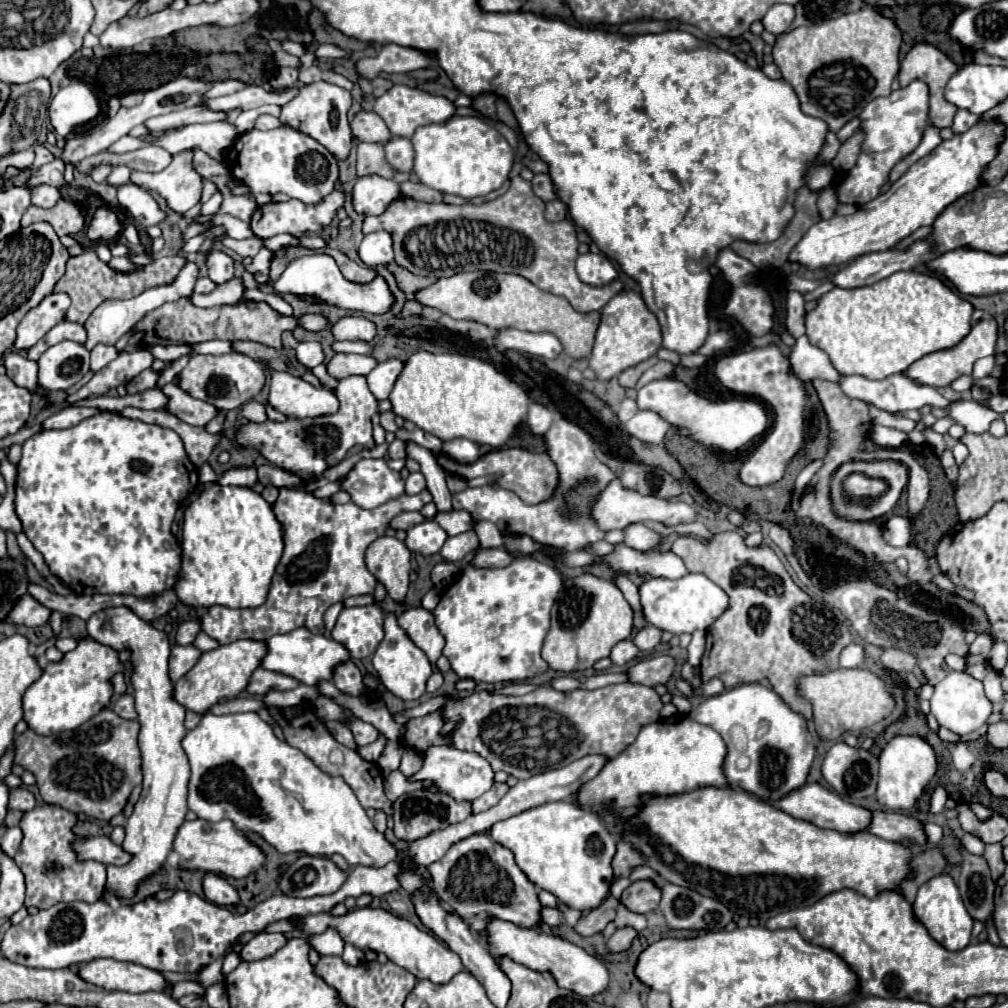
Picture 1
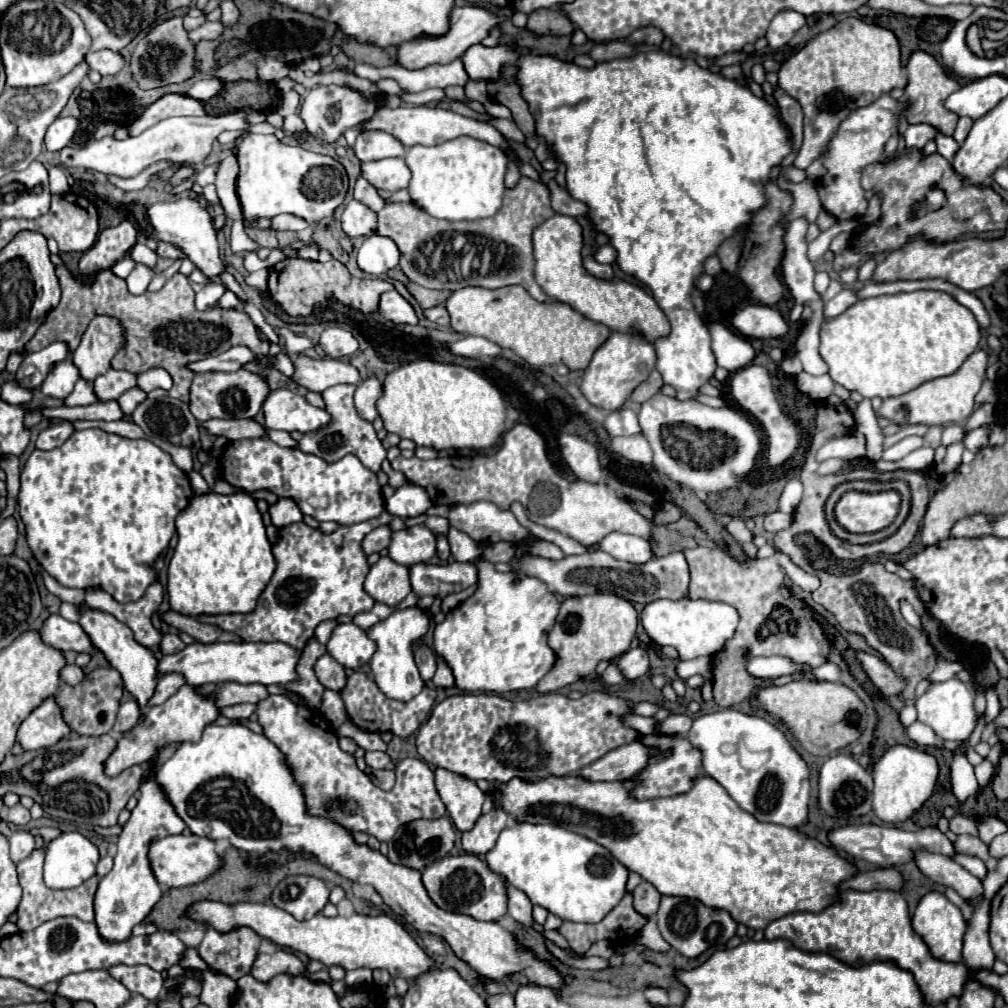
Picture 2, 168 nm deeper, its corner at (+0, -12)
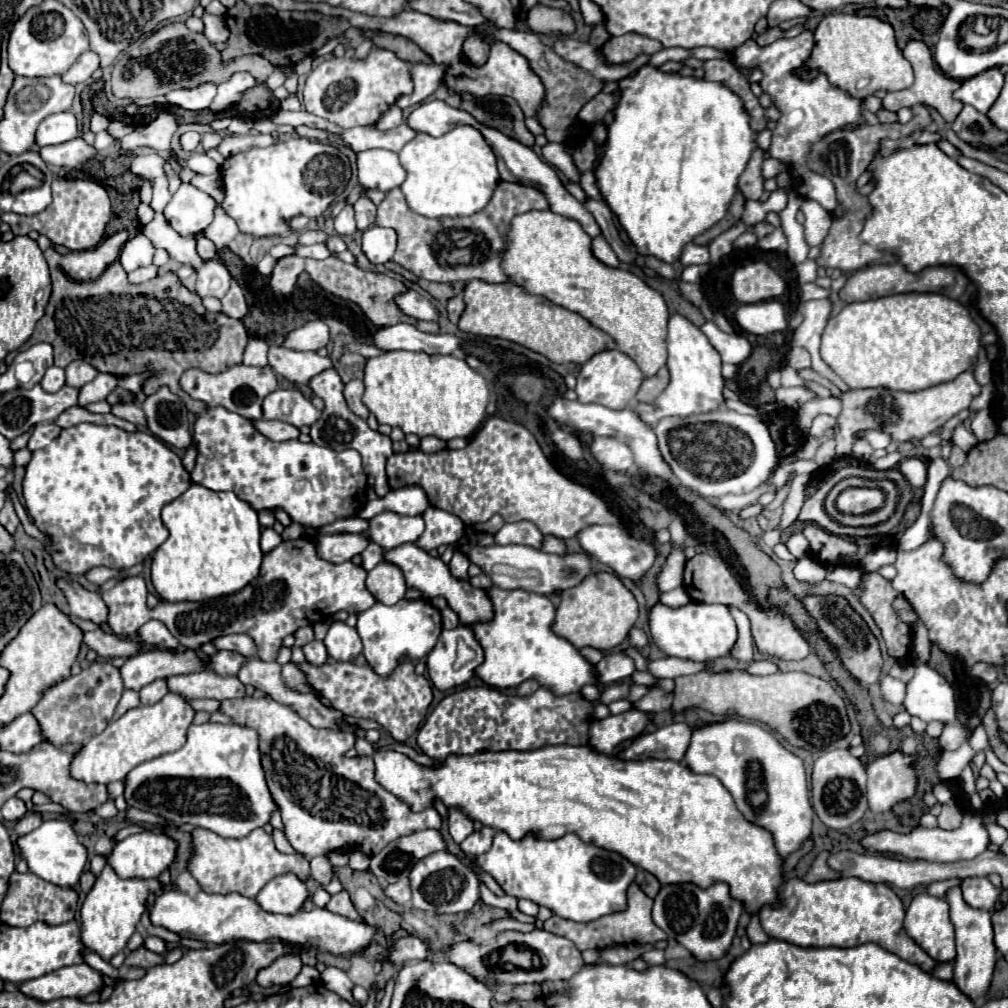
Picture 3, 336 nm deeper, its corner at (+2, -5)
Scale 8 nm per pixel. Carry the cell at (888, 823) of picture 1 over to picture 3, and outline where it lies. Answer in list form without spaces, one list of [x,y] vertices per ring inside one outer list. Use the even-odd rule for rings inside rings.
[[[965,877],[961,881],[961,891],[963,891],[963,899],[971,907],[989,911],[991,907],[995,907],[995,901],[1003,889],[991,885],[987,877]]]

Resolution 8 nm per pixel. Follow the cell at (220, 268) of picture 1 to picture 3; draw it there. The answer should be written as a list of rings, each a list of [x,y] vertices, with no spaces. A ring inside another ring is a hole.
[[[181,183],[169,205],[163,209],[163,215],[181,237],[195,239],[199,257],[213,259],[215,245],[205,235],[205,229],[213,223],[213,211],[215,201],[207,193],[189,183]]]

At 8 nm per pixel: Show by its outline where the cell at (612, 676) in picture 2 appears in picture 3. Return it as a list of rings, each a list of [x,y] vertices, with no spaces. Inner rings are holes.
[[[497,585],[487,591],[487,597],[493,605],[493,619],[467,627],[475,633],[475,639],[485,651],[485,659],[475,669],[475,675],[489,687],[505,689],[517,687],[527,679],[537,679],[555,693],[577,693],[583,685],[599,685],[595,667],[569,641],[551,631],[555,607],[549,597],[523,589],[507,591]]]

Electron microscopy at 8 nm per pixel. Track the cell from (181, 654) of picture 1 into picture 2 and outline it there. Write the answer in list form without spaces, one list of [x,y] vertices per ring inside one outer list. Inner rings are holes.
[[[167,674],[159,680],[159,684],[155,686],[155,692],[151,696],[151,700],[147,702],[149,706],[157,706],[163,704],[167,698],[171,698],[181,686],[185,684],[185,678],[181,674]]]

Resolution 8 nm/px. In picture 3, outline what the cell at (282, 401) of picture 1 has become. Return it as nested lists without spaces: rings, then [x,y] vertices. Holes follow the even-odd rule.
[[[277,389],[263,401],[263,417],[303,427],[313,425],[321,417],[321,411],[299,389]]]

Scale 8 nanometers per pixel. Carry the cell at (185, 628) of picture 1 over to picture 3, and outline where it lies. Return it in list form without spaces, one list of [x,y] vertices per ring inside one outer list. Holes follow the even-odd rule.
[[[149,621],[141,627],[139,639],[145,643],[153,643],[155,647],[161,649],[177,649],[179,641],[171,635],[171,631],[161,623],[161,621]]]

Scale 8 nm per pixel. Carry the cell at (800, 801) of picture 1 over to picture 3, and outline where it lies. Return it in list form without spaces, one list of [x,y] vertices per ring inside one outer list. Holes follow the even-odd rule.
[[[965,813],[961,827],[953,829],[953,831],[945,831],[945,829],[939,829],[939,827],[937,829],[915,827],[909,833],[883,829],[883,831],[867,833],[861,839],[861,845],[869,853],[877,853],[877,855],[901,855],[905,859],[925,859],[925,861],[941,861],[941,863],[945,863],[945,861],[961,861],[961,859],[977,857],[979,853],[983,853],[987,849],[989,835],[981,827],[981,815]]]

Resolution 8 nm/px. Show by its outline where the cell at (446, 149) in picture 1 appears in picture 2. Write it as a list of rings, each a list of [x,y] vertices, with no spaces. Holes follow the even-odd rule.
[[[459,136],[439,146],[411,146],[407,148],[405,162],[413,174],[407,188],[411,202],[429,216],[451,222],[479,220],[493,216],[501,208],[507,156],[487,142]]]

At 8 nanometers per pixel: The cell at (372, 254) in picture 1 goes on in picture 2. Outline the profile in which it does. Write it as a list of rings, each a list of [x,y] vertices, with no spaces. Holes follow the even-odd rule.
[[[371,234],[365,238],[365,242],[359,248],[357,264],[363,272],[381,276],[399,264],[397,244],[387,236]]]

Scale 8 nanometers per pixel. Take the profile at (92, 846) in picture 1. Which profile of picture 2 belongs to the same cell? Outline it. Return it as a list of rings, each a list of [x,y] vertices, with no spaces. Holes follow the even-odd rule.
[[[61,832],[57,838],[45,842],[45,866],[43,866],[43,880],[51,890],[67,890],[77,888],[91,876],[95,876],[95,866],[99,862],[99,850],[93,842],[83,840],[79,832]]]

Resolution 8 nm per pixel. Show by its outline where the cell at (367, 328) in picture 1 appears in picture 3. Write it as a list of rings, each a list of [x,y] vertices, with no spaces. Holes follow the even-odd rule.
[[[317,319],[291,331],[283,345],[289,349],[297,349],[297,351],[317,351],[321,347],[327,347],[329,339],[331,339],[329,327]]]

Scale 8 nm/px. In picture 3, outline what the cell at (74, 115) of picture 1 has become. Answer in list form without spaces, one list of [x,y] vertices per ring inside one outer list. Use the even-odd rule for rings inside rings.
[[[63,111],[63,113],[45,117],[45,121],[41,121],[41,125],[37,129],[39,147],[65,143],[65,141],[71,141],[73,137],[77,137],[77,123],[75,123],[75,115],[71,111]]]

